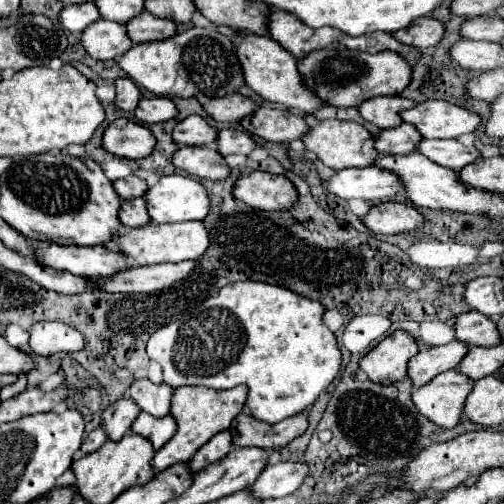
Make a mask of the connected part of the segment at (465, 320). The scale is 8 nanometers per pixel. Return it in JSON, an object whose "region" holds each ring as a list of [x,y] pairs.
{"region":[[[469,311],[457,317],[457,339],[467,345],[499,345],[501,337],[497,335],[497,323],[493,323],[487,315],[479,311]]]}

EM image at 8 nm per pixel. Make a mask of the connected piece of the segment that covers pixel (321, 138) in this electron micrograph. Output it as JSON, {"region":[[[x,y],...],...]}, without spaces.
{"region":[[[327,119],[319,121],[319,125],[311,127],[301,141],[305,143],[305,149],[313,151],[319,161],[329,165],[331,169],[345,169],[345,167],[369,167],[373,165],[373,159],[377,157],[377,151],[373,147],[373,135],[359,123],[353,121],[339,121],[339,119]]]}

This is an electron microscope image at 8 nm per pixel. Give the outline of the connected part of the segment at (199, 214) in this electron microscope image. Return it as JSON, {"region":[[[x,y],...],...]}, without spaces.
{"region":[[[183,175],[161,177],[145,193],[151,223],[201,221],[209,213],[209,199],[201,183]]]}

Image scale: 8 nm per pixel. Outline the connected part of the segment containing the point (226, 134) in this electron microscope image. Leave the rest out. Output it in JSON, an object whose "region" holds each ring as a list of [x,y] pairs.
{"region":[[[221,129],[217,133],[215,147],[217,147],[217,153],[221,153],[221,155],[231,155],[231,153],[249,155],[255,149],[255,143],[253,143],[253,139],[245,131]]]}

